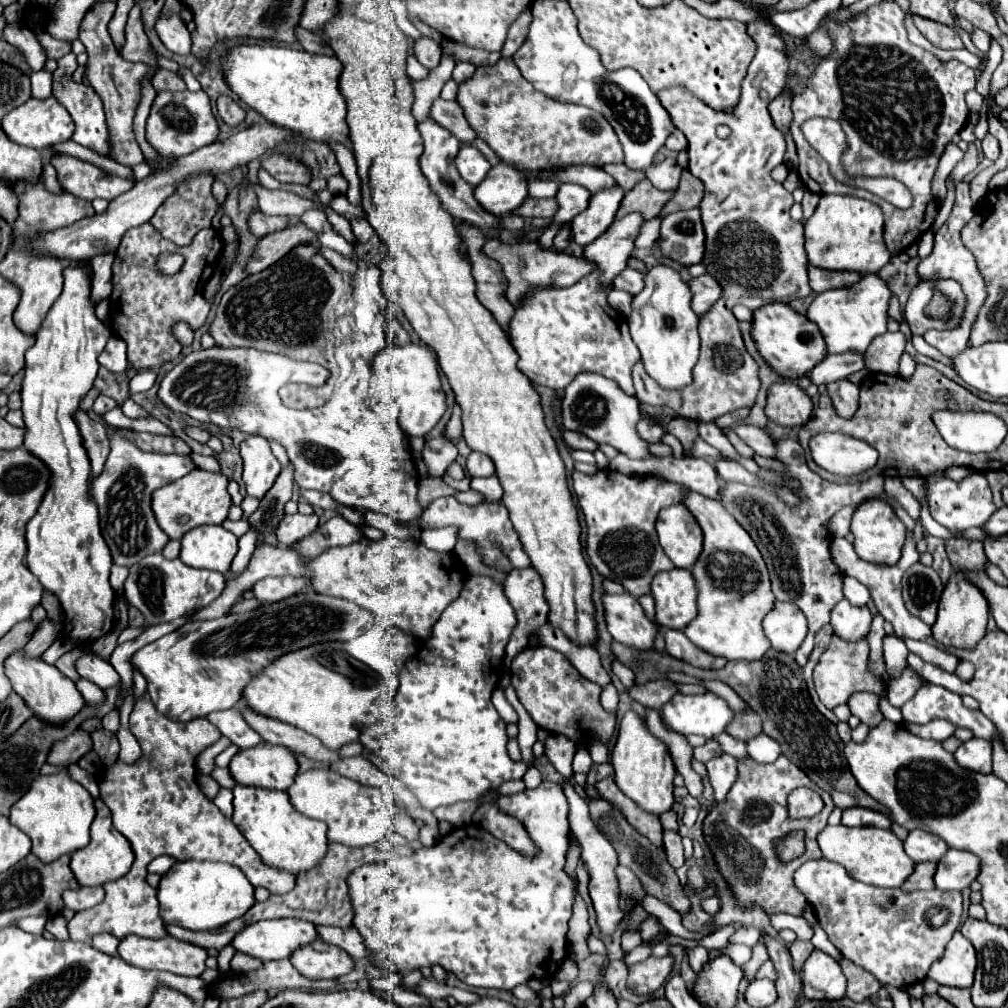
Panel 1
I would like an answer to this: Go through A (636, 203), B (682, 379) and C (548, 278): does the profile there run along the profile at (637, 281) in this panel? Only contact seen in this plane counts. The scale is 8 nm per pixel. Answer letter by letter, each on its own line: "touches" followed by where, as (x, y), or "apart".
A: apart
B: touches (644, 283)
C: apart

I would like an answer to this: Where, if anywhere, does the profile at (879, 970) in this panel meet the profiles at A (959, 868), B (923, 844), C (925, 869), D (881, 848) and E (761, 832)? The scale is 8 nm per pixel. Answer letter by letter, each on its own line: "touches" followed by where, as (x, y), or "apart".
A: touches (947, 890)
B: apart
C: touches (916, 890)
D: touches (857, 880)
E: touches (796, 886)

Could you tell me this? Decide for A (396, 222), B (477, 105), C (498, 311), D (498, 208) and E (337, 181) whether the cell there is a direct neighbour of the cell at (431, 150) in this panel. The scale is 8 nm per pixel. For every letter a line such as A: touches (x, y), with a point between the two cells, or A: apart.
A: touches (426, 179)
B: apart
C: touches (471, 224)
D: touches (482, 207)
E: apart

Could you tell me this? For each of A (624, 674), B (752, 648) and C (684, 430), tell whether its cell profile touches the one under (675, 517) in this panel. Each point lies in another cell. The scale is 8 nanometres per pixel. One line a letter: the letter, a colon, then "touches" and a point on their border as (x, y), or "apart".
A: apart
B: touches (700, 528)
C: apart

